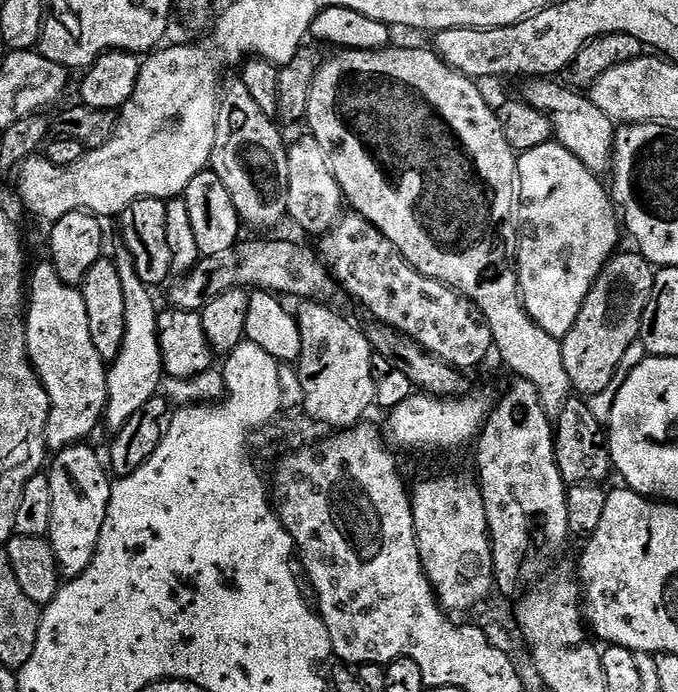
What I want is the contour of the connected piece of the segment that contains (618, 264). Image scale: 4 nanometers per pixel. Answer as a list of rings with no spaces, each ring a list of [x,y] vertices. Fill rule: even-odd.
[[[617,251],[608,265],[598,274],[582,310],[562,338],[562,362],[566,362],[566,374],[570,374],[573,393],[587,398],[606,390],[622,354],[626,354],[635,340],[640,338],[640,327],[650,294],[654,290],[657,269],[641,256],[639,251]],[[581,392],[581,393],[580,393]]]

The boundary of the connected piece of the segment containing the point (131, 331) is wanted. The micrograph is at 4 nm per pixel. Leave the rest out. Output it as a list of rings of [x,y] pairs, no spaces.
[[[117,247],[112,259],[118,266],[121,276],[122,292],[126,305],[126,336],[123,339],[122,350],[116,360],[111,363],[108,371],[107,394],[108,402],[105,408],[104,424],[112,432],[120,431],[143,406],[159,393],[159,386],[164,379],[164,359],[161,356],[160,339],[157,336],[157,318],[159,307],[156,308],[153,292],[149,285],[142,282],[134,264],[133,255],[128,248]]]

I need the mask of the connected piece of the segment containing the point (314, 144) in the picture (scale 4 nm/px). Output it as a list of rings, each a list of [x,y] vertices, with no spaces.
[[[304,134],[304,137],[289,145],[287,165],[290,171],[287,217],[293,219],[304,231],[314,235],[314,238],[318,238],[336,224],[344,210],[343,192],[332,172],[328,155],[316,138]]]

